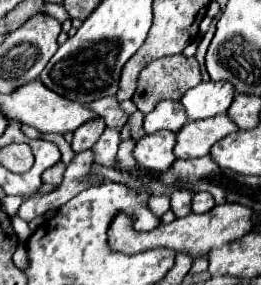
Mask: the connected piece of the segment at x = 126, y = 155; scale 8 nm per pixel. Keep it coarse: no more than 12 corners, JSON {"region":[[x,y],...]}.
{"region":[[132,139],[120,143],[120,169],[140,169],[132,157]]}

